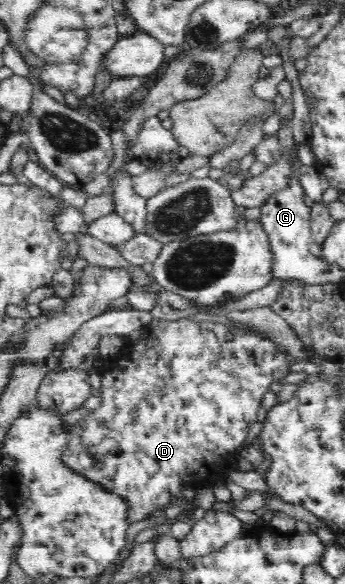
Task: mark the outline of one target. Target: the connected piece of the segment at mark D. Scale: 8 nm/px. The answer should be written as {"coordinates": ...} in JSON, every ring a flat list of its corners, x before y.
{"coordinates":[[153,319,137,333,137,336,139,336,138,344,136,345,132,341,128,343,129,352,118,362,123,366,122,369,107,369,107,366,104,365,98,370,101,377,100,390,103,402,99,408,90,411,85,418,68,428,67,442,64,443,59,456,63,465,67,465,72,472,79,473,79,476,95,482,104,491,123,498,127,505,127,523,129,525,133,522,145,521,156,512,164,512,165,505,169,504,171,500,177,500,177,496,183,492,183,488,199,489,209,482,215,482,216,486,223,484,227,479,227,475,223,475,223,472,237,470,237,465,233,462,239,458,241,451,235,450,245,447,243,444,245,444,245,438,247,438,251,426,257,422,259,416,263,415,261,398,269,392,269,387,273,382,279,382,281,378,291,374,291,367,287,360,289,355,283,350,279,350,279,345,271,339,254,332,233,329,217,322,196,323,187,319]]}

